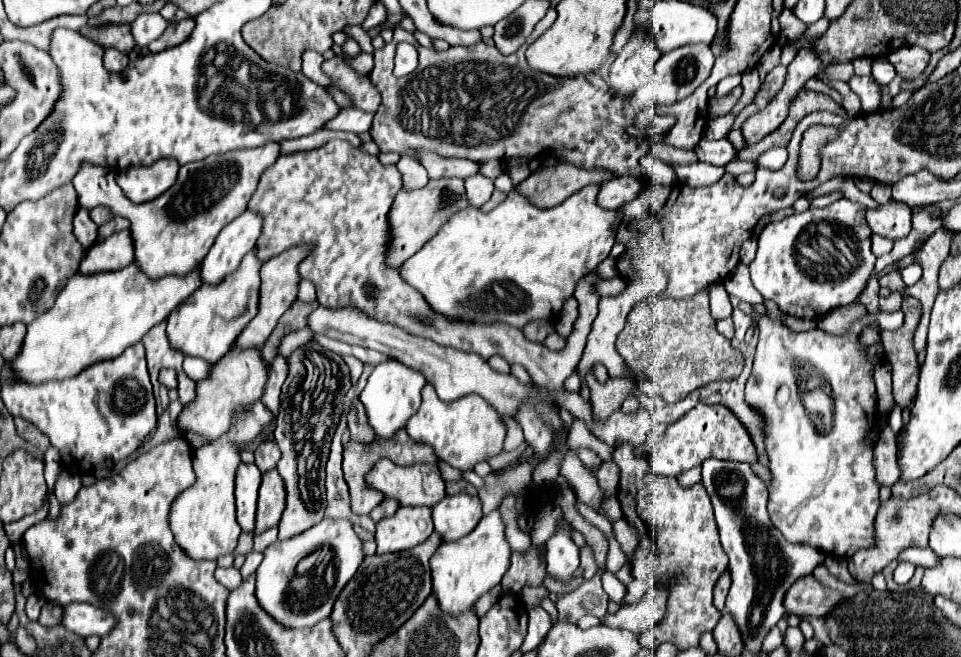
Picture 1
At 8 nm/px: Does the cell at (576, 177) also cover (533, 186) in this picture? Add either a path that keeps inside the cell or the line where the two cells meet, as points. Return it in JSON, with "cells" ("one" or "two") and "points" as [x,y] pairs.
{"cells":"one","points":[[532,184]]}

